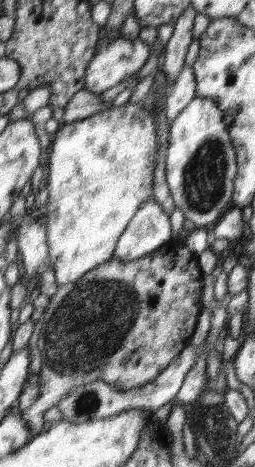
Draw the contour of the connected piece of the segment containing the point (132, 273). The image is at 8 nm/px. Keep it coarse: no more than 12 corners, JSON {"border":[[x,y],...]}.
{"border":[[170,238],[58,287],[35,333],[46,411],[132,390],[190,344],[204,276]]}

